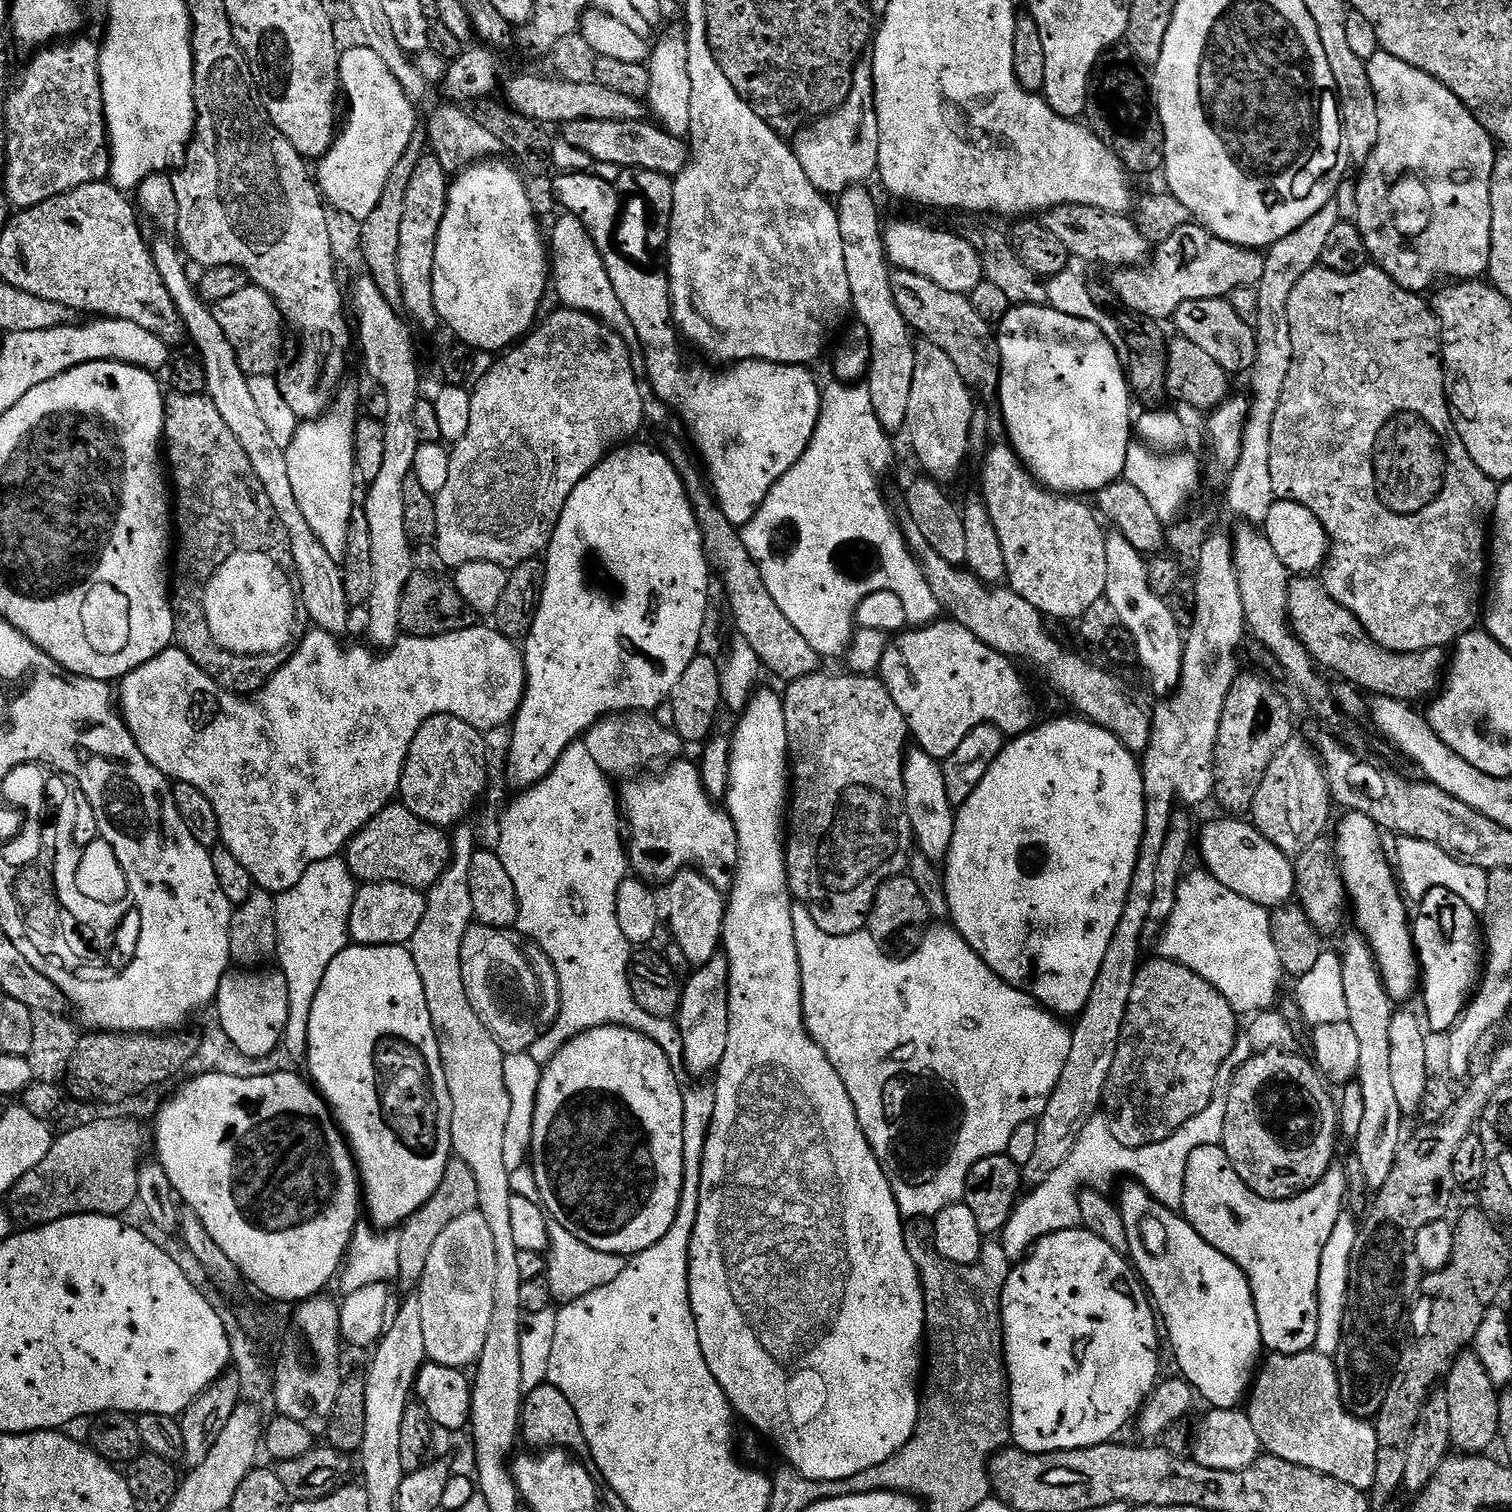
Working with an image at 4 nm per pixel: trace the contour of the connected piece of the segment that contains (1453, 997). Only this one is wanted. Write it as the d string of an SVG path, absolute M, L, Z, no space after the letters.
M1434 887L1428 891L1419 901L1418 908L1420 910L1417 918L1415 915L1411 929L1412 942L1416 945L1416 955L1422 973L1422 992L1424 988L1424 1000L1428 1003L1426 1024L1431 1031L1433 1028L1436 1032L1448 1034L1464 1015L1464 1009L1468 1007L1470 997L1482 976L1482 924L1477 913L1470 910L1470 906L1466 905L1458 894L1451 893L1445 887Z

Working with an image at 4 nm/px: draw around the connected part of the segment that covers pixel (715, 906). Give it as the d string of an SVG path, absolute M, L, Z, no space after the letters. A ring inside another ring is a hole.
M699 870L679 872L667 885L668 900L672 909L667 909L666 924L672 927L672 936L676 939L675 947L686 954L689 965L693 969L701 968L706 962L713 960L722 948L724 935L725 893L717 890Z

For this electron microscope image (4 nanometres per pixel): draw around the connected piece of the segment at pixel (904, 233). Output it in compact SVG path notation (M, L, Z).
M900 220L897 224L887 225L884 228L884 252L893 269L922 274L922 278L938 282L942 290L967 294L984 279L982 262L967 238L963 235L955 236L952 232L935 232L932 228L911 224L908 220Z

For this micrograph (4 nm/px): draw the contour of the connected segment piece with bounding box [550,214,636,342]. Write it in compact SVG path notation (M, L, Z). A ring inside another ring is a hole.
M564 214L561 217L552 228L552 236L550 232L550 284L554 292L556 288L559 303L565 308L596 316L603 324L609 324L623 340L635 341L634 326L630 326L630 318L626 318L626 310L622 310L622 302L618 302L618 294L614 294L610 274L606 274L606 262L602 262L602 254L598 254L590 230L586 230L579 216Z

